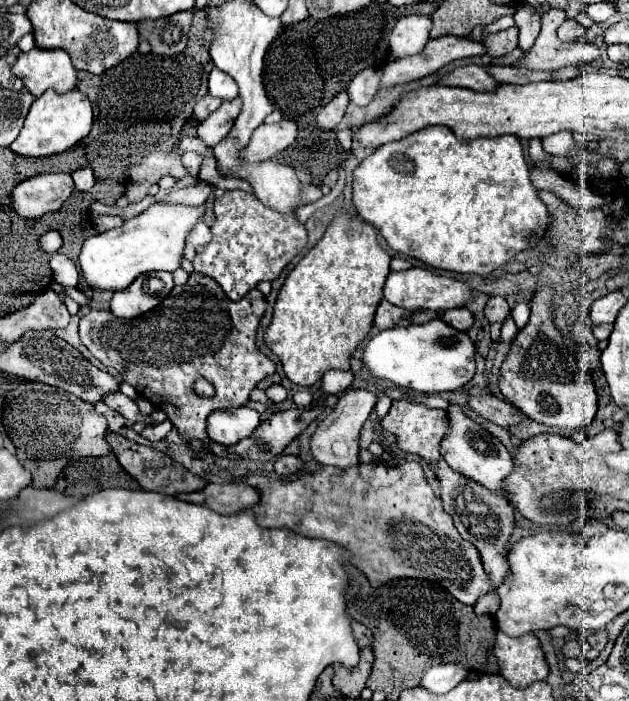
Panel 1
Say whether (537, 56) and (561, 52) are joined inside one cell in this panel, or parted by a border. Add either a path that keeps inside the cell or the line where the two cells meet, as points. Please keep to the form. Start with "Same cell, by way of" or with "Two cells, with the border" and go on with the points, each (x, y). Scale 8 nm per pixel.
Same cell, by way of (546, 63)

